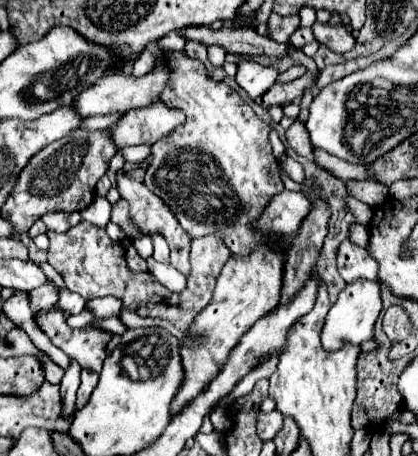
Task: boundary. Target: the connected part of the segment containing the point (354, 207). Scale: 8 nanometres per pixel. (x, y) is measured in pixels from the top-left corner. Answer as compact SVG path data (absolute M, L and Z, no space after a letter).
M351 196L346 197L345 204L348 210L356 217L358 223L365 226L370 224L373 217L373 209L370 206Z

